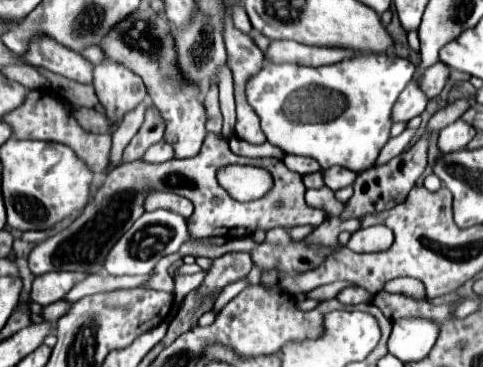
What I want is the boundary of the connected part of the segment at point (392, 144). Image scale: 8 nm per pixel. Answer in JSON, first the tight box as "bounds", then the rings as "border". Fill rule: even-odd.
{"bounds":[377,128,417,164],"border":[[[407,128],[403,134],[399,134],[399,136],[391,138],[391,140],[385,144],[385,148],[383,148],[383,152],[381,152],[381,156],[379,156],[377,164],[385,164],[385,162],[389,162],[391,158],[399,156],[399,154],[401,154],[409,144],[411,144],[411,140],[413,140],[413,136],[415,136],[415,134],[417,134],[417,130]]]}

